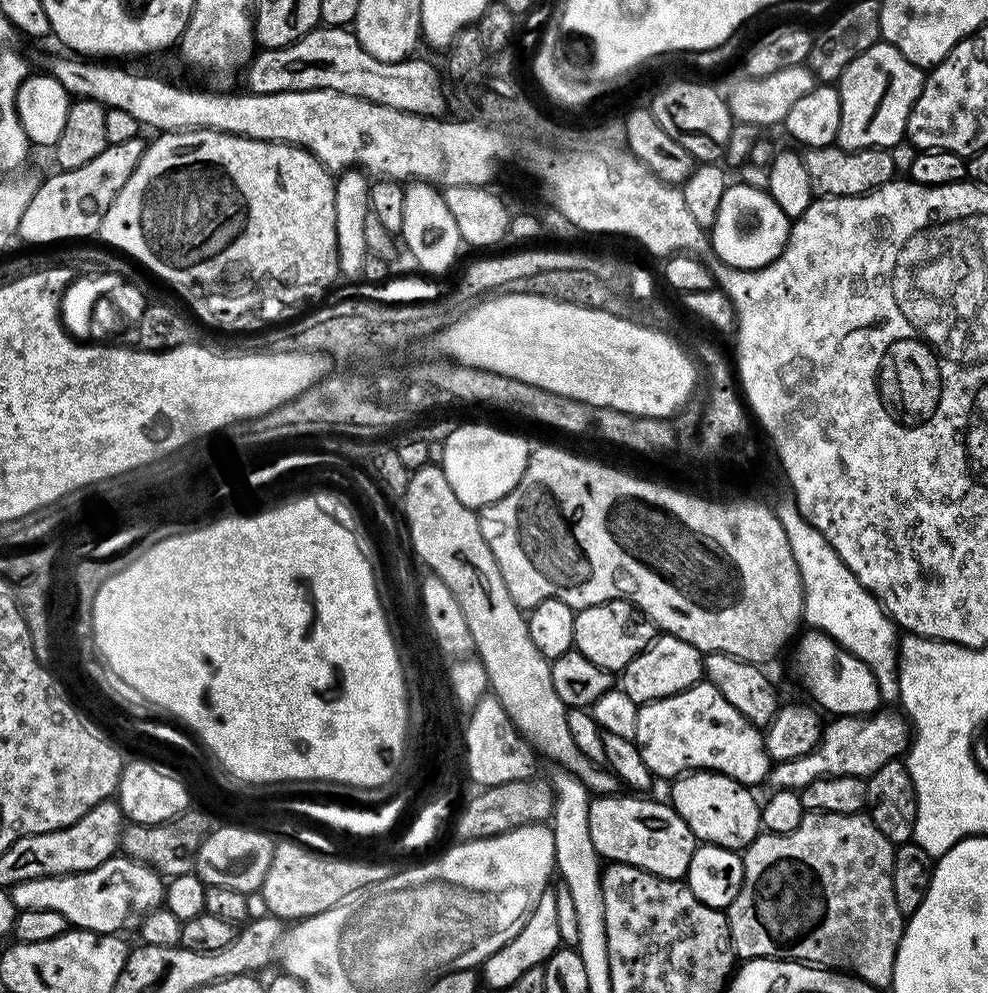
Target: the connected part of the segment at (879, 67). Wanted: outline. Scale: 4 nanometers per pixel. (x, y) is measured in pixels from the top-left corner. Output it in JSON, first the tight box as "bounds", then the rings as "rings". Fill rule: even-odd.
{"bounds":[836,42,925,150],"rings":[[[881,42],[858,54],[858,58],[846,66],[838,81],[840,121],[836,144],[846,150],[891,150],[896,143],[905,139],[910,110],[922,94],[925,75],[925,69],[906,59],[892,44]]]}

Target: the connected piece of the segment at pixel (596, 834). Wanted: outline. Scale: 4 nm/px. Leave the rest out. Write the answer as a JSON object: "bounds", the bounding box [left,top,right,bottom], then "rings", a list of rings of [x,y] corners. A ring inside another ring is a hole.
{"bounds":[588,794,698,881],"rings":[[[636,794],[596,796],[588,806],[590,841],[600,858],[614,864],[629,864],[667,880],[683,881],[690,858],[698,847],[695,834],[682,822],[671,803],[659,804]]]}

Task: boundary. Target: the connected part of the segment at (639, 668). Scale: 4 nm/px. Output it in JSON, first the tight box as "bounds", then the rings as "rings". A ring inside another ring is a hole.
{"bounds":[618,634,704,706],"rings":[[[660,634],[619,673],[618,688],[639,706],[693,688],[703,676],[704,656],[698,649],[677,636]]]}

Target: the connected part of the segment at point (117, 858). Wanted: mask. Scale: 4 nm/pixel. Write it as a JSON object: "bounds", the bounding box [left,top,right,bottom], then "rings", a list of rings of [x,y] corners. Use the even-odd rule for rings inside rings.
{"bounds":[10,854,166,934],"rings":[[[117,854],[102,862],[96,868],[85,872],[69,872],[66,876],[39,876],[33,880],[23,880],[11,885],[10,895],[18,910],[54,910],[54,914],[62,914],[73,929],[94,932],[97,934],[120,934],[123,928],[139,929],[148,913],[161,907],[166,884],[159,872],[131,860],[129,856]]]}

